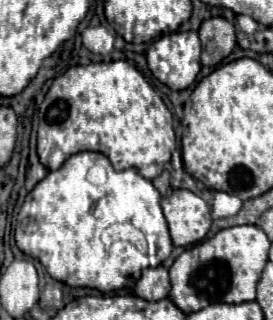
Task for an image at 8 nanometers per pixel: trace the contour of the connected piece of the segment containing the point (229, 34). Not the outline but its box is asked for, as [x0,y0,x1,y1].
[198,16,236,66]

